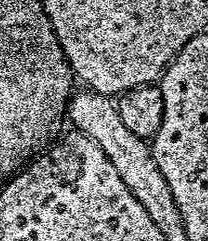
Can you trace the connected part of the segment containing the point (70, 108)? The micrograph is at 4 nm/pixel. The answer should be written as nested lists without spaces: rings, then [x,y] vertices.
[[[82,88],[79,91],[79,94],[74,92],[69,95],[64,109],[68,118],[70,114],[70,122],[74,125],[71,127],[77,133],[88,136],[96,140],[96,144],[100,144],[100,152],[104,152],[112,168],[120,172],[120,180],[124,180],[128,192],[132,192],[132,196],[136,196],[136,200],[144,204],[144,212],[148,212],[148,216],[152,216],[154,222],[165,223],[165,218],[175,213],[174,201],[166,181],[156,168],[153,156],[150,155],[149,145],[128,132],[128,128],[124,128],[117,105],[107,95],[96,94],[89,88]]]

